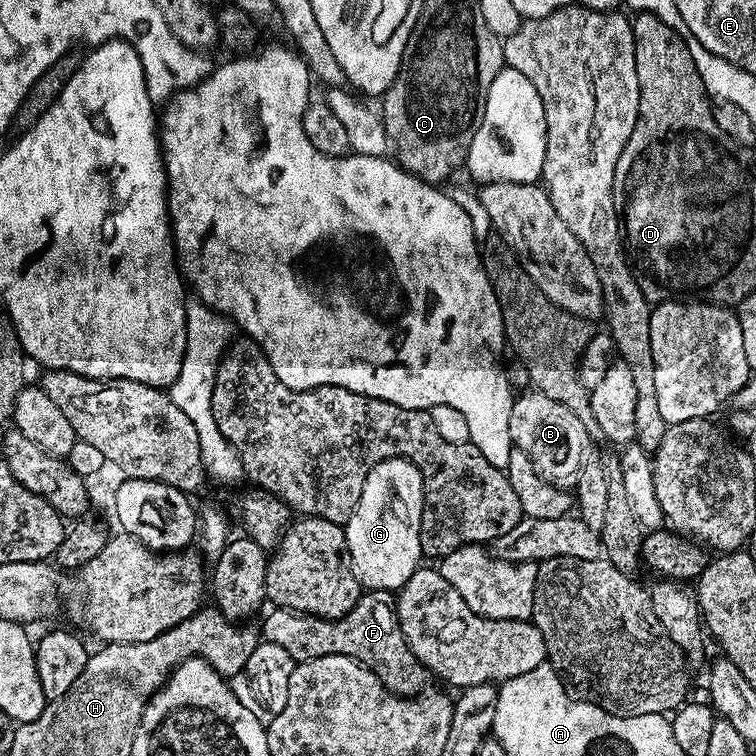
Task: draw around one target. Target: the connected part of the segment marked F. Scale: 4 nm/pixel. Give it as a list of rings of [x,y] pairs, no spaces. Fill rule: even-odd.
[[[365,591],[354,610],[337,620],[289,612],[287,608],[273,607],[271,611],[264,620],[263,639],[274,646],[282,646],[297,662],[323,656],[348,656],[367,666],[388,691],[401,698],[417,695],[429,687],[430,673],[410,650],[402,634],[391,591]]]

